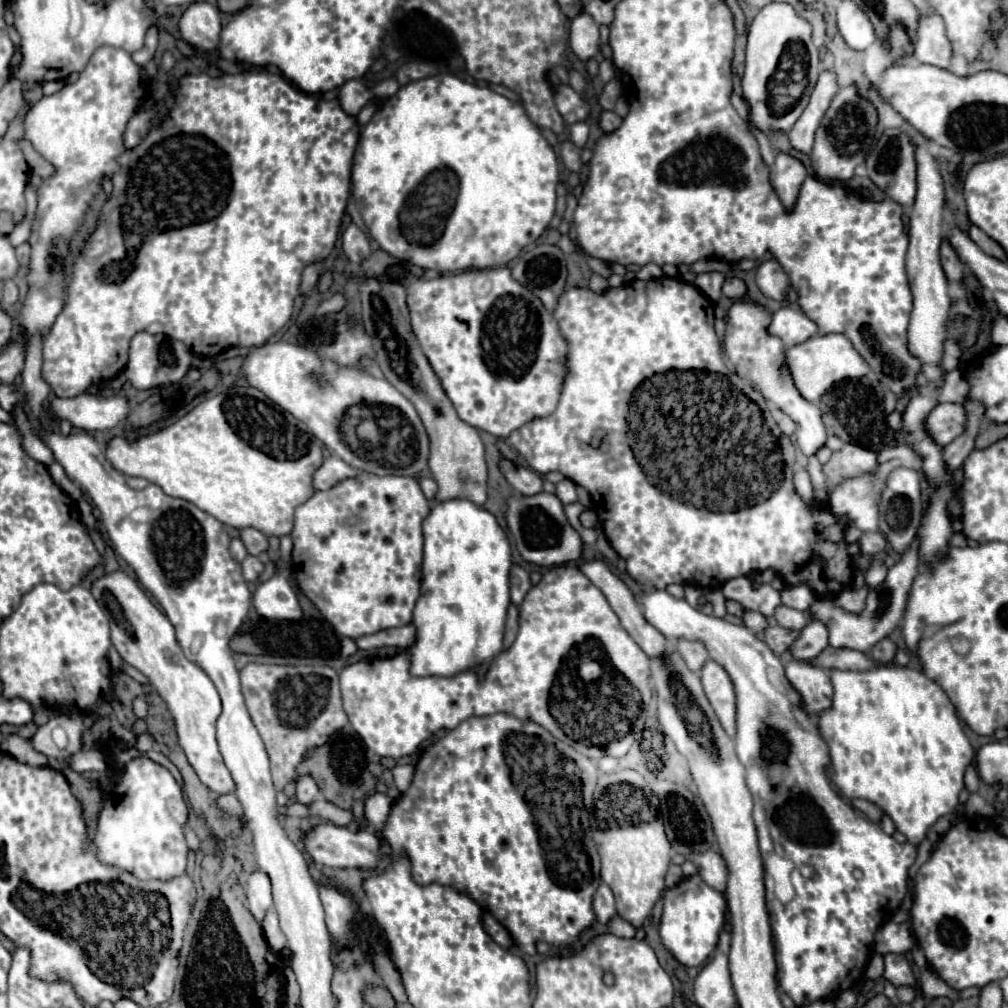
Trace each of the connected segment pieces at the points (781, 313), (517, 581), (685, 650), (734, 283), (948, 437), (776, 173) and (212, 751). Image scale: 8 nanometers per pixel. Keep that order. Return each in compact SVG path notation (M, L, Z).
M781 307L771 317L769 333L777 335L785 343L785 347L793 347L813 337L817 333L817 325L803 311L797 311L793 307Z
M513 565L511 575L509 575L509 583L511 583L511 601L515 605L519 605L523 601L523 597L527 595L527 591L531 589L529 573L521 565Z
M679 639L677 651L683 655L683 659L691 671L699 671L703 667L703 663L709 659L709 653L705 651L705 645L701 641Z
M729 277L723 283L723 295L727 295L729 299L741 299L745 297L745 283L737 277Z
M939 403L927 417L927 427L939 445L949 445L965 431L965 409L961 403Z
M785 153L777 155L775 165L771 167L771 185L775 187L775 193L779 195L787 211L793 211L805 177L807 177L807 171L799 159Z
M111 571L93 581L91 593L109 617L111 641L117 653L125 663L139 669L167 703L175 719L179 745L183 747L187 761L195 769L201 783L205 783L215 795L233 791L231 773L221 759L215 739L215 721L221 713L221 699L205 671L185 659L181 647L177 645L171 621L157 609L157 605L153 605L147 593L125 571Z

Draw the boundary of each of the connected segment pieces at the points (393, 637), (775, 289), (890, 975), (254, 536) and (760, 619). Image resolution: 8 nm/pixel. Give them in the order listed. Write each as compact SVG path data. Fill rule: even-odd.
M407 623L403 627L393 627L379 631L375 635L367 635L357 639L359 649L375 649L375 647L385 647L385 645L395 645L401 649L409 649L415 645L415 625Z
M777 259L763 261L757 267L755 281L757 281L757 285L759 285L759 289L763 291L765 297L771 297L775 301L783 301L785 299L787 289L789 289L789 275L777 263Z
M895 953L885 955L883 979L889 981L889 983L893 983L895 987L909 985L909 987L913 987L915 991L921 991L921 989L917 987L917 979L915 979L915 975L913 975L913 967L911 967L911 963L907 961L905 955L895 955Z
M253 527L241 529L241 541L251 555L259 555L259 553L267 551L267 537Z
M749 609L743 611L741 623L743 623L747 629L751 629L753 633L757 633L757 635L763 635L765 629L769 627L769 619L767 619L767 617L763 617L763 615L757 613L757 611L749 611Z

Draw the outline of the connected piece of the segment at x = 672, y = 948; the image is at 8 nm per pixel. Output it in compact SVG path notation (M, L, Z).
M699 875L689 877L679 885L679 889L667 889L663 893L663 913L659 923L659 935L665 949L683 965L699 967L713 953L719 933L725 921L725 895L711 889Z

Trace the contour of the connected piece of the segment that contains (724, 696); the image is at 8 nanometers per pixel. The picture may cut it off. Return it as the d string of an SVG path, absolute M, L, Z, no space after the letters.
M709 659L701 669L701 683L721 727L729 737L735 737L735 691L727 671Z

